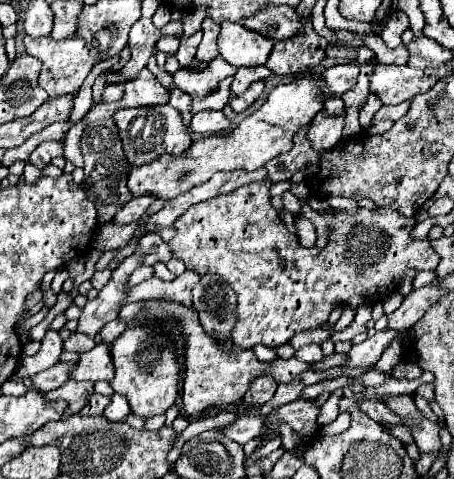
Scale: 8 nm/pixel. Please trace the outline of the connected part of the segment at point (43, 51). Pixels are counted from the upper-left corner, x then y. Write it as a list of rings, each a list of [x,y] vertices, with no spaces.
[[[26,36],[24,38],[24,46],[26,46],[26,52],[30,56],[40,58],[42,70],[40,70],[40,76],[38,76],[38,86],[44,88],[48,92],[48,96],[52,96],[52,98],[78,92],[80,86],[82,86],[82,82],[90,74],[92,66],[98,64],[98,62],[102,62],[102,58],[90,54],[90,48],[86,46],[86,42],[80,36],[66,38],[64,42],[56,42],[50,36],[48,38],[30,38],[30,36]]]

